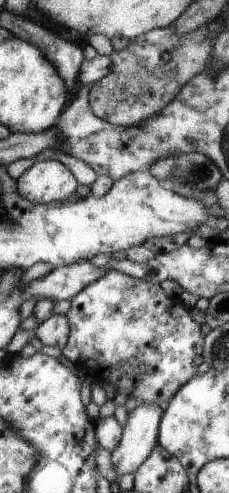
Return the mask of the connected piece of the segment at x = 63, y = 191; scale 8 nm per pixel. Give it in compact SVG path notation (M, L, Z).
M54 160L35 163L19 178L20 195L36 204L69 199L79 187L70 169Z

